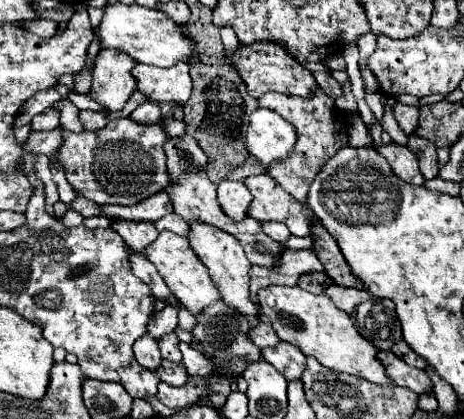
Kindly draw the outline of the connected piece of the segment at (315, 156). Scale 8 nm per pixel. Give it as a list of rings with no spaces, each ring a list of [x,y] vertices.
[[[317,89],[313,97],[291,97],[269,91],[259,99],[259,107],[269,107],[277,111],[283,119],[293,123],[297,131],[295,151],[289,155],[289,159],[271,163],[267,173],[295,199],[305,201],[309,195],[309,187],[317,177],[317,171],[321,171],[321,167],[345,145],[345,127],[341,119],[335,115],[335,101],[327,97],[321,89]]]

